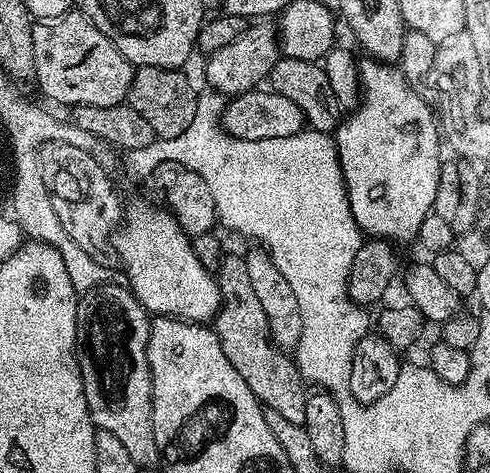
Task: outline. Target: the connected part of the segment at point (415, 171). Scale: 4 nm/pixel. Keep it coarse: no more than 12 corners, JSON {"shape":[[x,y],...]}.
{"shape":[[359,59],[333,133],[367,237],[417,241],[437,205],[435,109]]}

